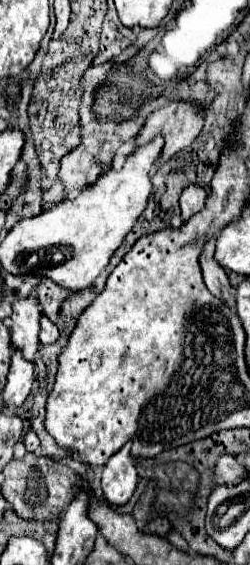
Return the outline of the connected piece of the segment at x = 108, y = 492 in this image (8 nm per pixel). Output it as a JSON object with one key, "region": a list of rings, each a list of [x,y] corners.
{"region":[[[124,444],[106,464],[102,470],[102,490],[104,498],[114,504],[122,506],[126,504],[138,484],[138,472],[136,472],[136,462],[130,452],[132,444]]]}

